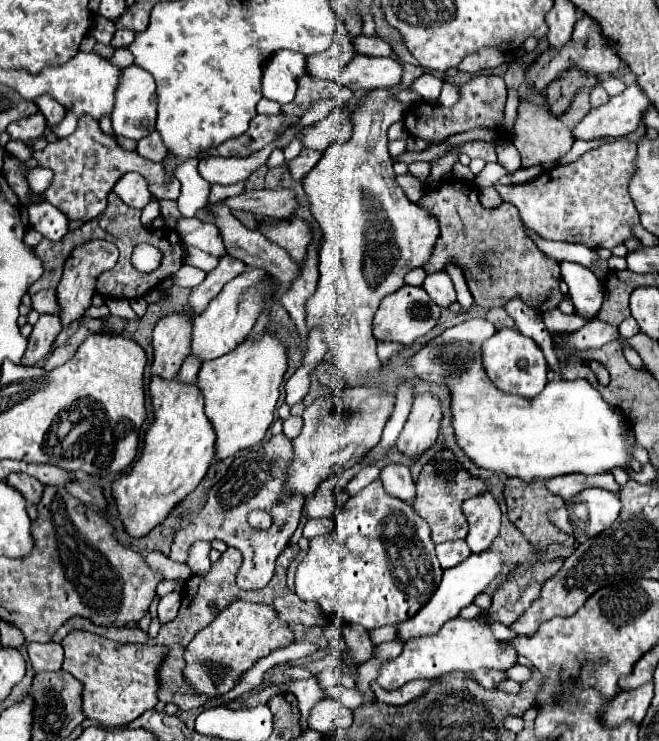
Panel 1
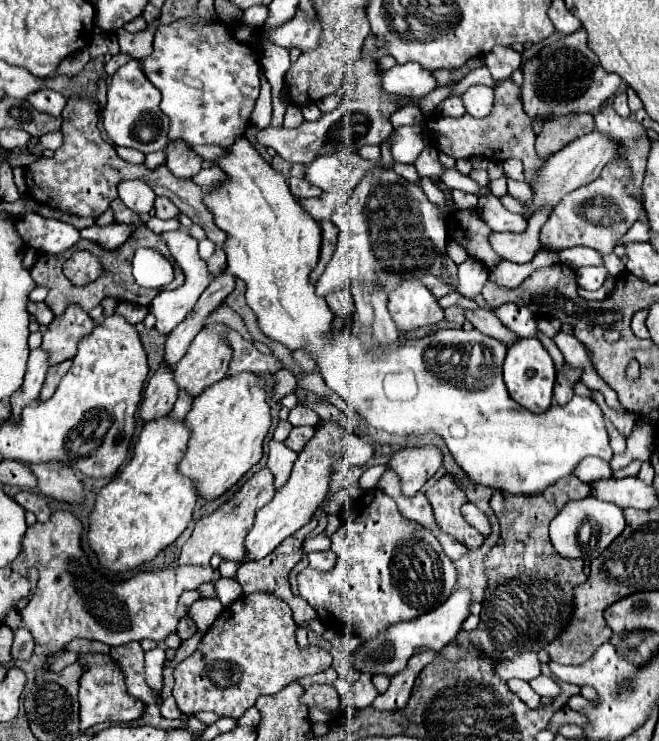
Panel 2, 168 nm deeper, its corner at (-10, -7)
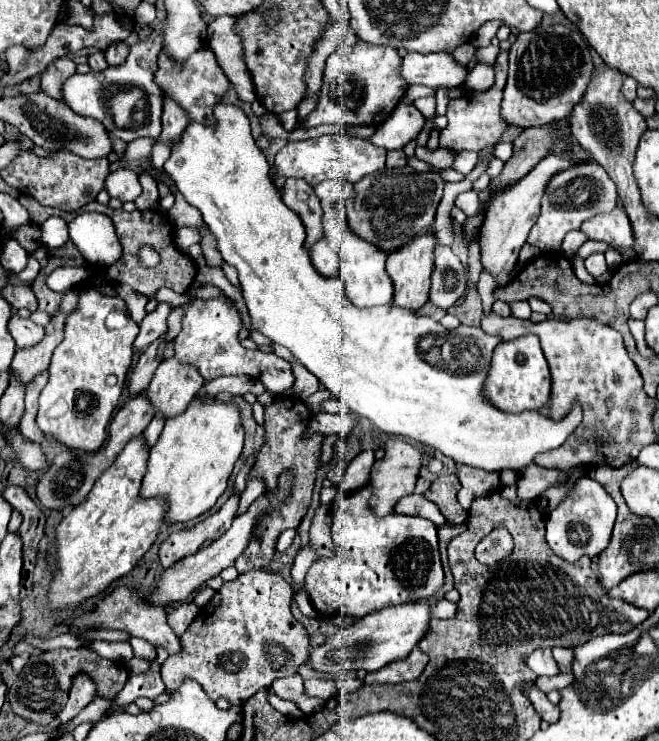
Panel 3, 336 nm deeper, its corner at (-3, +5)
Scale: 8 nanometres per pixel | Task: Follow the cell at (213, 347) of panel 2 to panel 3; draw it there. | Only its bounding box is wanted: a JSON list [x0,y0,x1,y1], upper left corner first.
[147,356,205,418]

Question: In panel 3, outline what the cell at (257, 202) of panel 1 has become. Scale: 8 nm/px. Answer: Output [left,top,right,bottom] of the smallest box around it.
[313,178,353,204]

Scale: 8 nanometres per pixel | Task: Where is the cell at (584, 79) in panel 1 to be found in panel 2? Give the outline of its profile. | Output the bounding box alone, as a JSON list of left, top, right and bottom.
[536,114,594,160]

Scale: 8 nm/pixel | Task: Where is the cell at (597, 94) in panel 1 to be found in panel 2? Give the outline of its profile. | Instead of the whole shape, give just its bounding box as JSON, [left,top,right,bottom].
[614,92,631,118]

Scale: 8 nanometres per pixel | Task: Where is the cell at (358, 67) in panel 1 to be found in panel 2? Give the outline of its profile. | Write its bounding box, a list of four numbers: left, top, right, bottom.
[382,62,438,98]

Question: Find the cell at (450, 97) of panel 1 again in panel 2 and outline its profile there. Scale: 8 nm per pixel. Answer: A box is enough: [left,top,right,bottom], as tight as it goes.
[462,86,494,118]

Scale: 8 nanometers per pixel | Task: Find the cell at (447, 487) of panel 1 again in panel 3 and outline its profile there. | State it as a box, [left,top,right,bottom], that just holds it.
[425,474,467,524]

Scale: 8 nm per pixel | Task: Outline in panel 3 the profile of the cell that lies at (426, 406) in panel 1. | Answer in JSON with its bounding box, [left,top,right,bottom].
[369,438,423,516]

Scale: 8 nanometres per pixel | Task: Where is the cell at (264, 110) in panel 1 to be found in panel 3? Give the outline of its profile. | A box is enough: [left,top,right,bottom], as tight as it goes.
[207,16,255,102]

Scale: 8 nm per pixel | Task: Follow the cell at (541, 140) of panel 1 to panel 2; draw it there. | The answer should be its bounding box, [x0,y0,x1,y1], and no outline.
[428,78,544,182]

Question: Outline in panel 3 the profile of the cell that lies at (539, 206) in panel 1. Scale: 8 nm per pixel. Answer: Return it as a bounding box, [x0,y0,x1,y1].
[527,160,619,252]

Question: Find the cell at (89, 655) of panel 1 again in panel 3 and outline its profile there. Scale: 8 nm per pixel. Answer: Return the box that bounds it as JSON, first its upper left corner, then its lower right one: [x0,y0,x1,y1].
[59,674,97,722]

